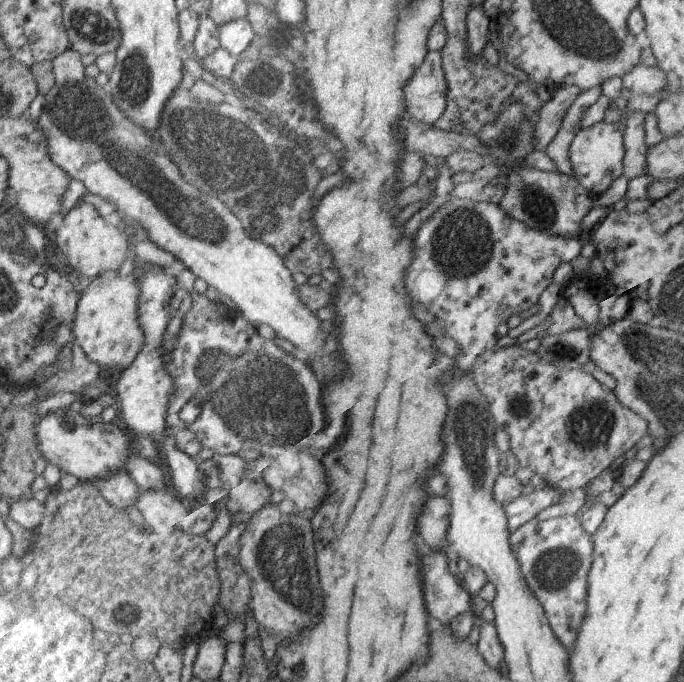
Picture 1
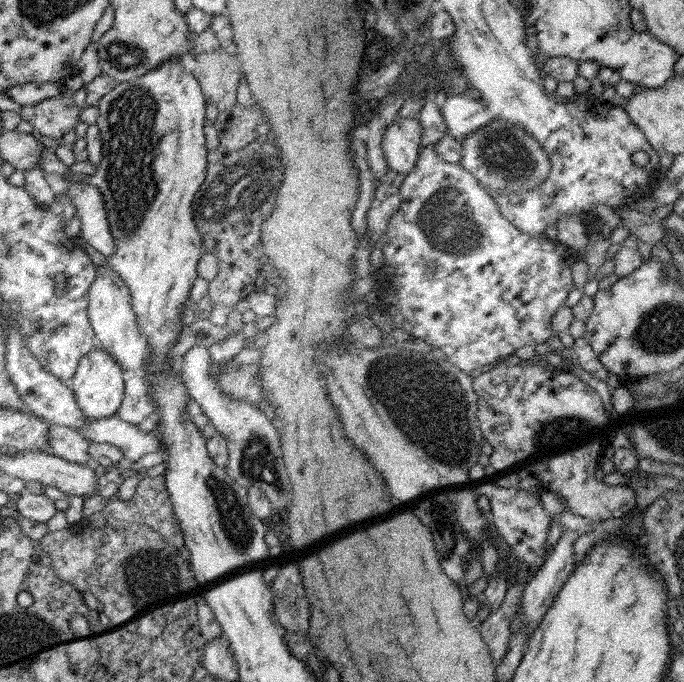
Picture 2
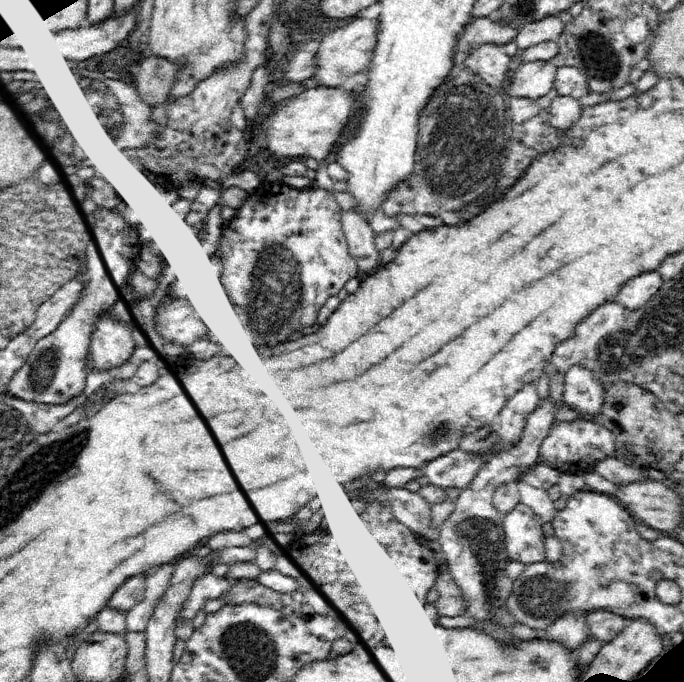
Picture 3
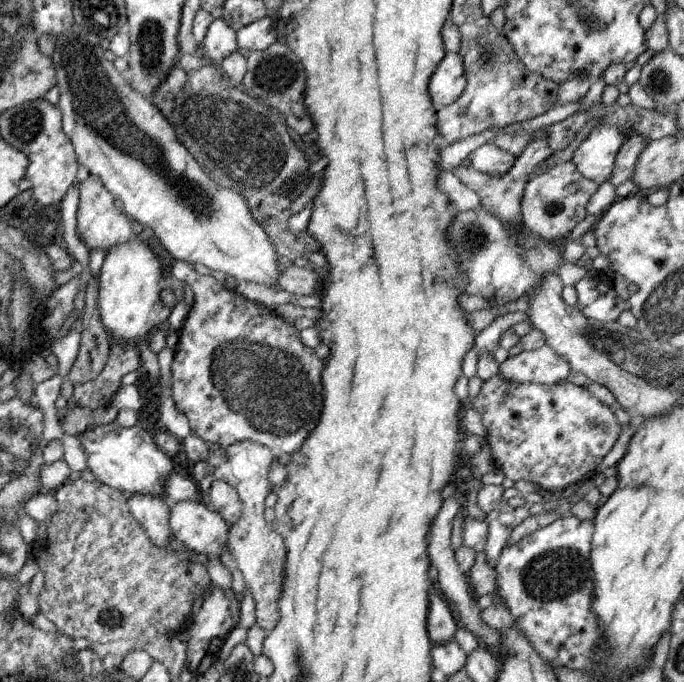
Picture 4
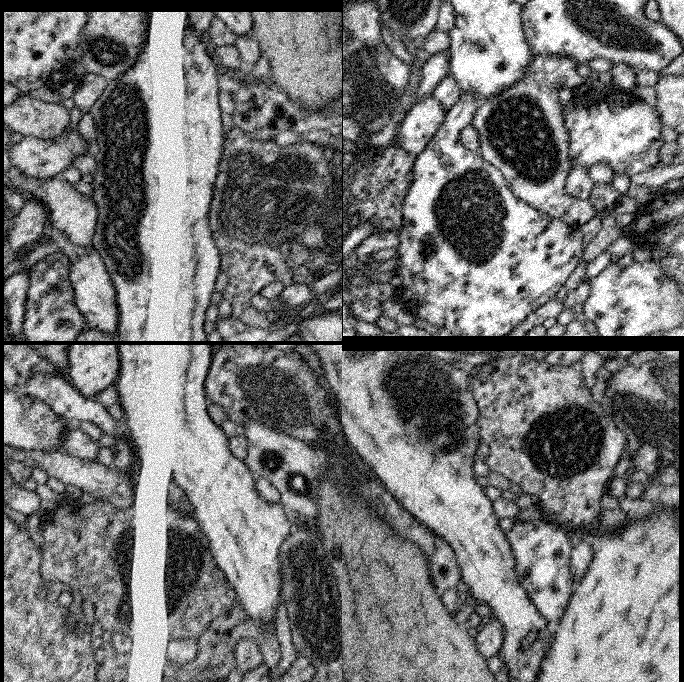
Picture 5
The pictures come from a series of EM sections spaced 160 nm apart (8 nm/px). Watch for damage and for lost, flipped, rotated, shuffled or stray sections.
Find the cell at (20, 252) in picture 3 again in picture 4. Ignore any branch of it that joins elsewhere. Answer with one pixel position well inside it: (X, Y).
(104, 581)

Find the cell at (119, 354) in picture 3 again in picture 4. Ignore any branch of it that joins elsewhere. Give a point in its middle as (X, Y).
(200, 530)

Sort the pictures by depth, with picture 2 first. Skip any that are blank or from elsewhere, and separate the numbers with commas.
2, 5, 1, 4, 3

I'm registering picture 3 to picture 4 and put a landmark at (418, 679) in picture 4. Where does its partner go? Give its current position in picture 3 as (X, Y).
(84, 588)

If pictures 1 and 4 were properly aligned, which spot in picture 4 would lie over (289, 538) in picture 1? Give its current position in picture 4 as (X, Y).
(278, 544)

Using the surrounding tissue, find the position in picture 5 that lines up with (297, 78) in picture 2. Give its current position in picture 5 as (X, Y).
(311, 86)

